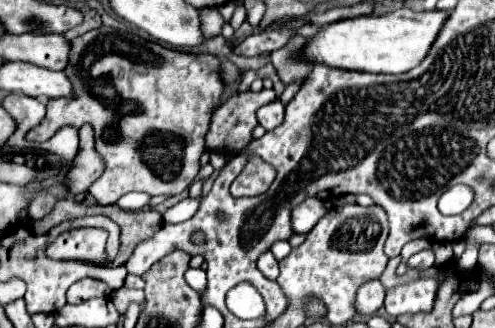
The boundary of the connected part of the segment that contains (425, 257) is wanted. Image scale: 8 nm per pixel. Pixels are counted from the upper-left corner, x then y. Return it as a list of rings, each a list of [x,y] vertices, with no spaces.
[[[432,248],[422,250],[422,252],[414,254],[414,256],[410,256],[406,260],[406,266],[412,268],[412,270],[428,270],[430,266],[434,266],[434,252],[432,252]]]

